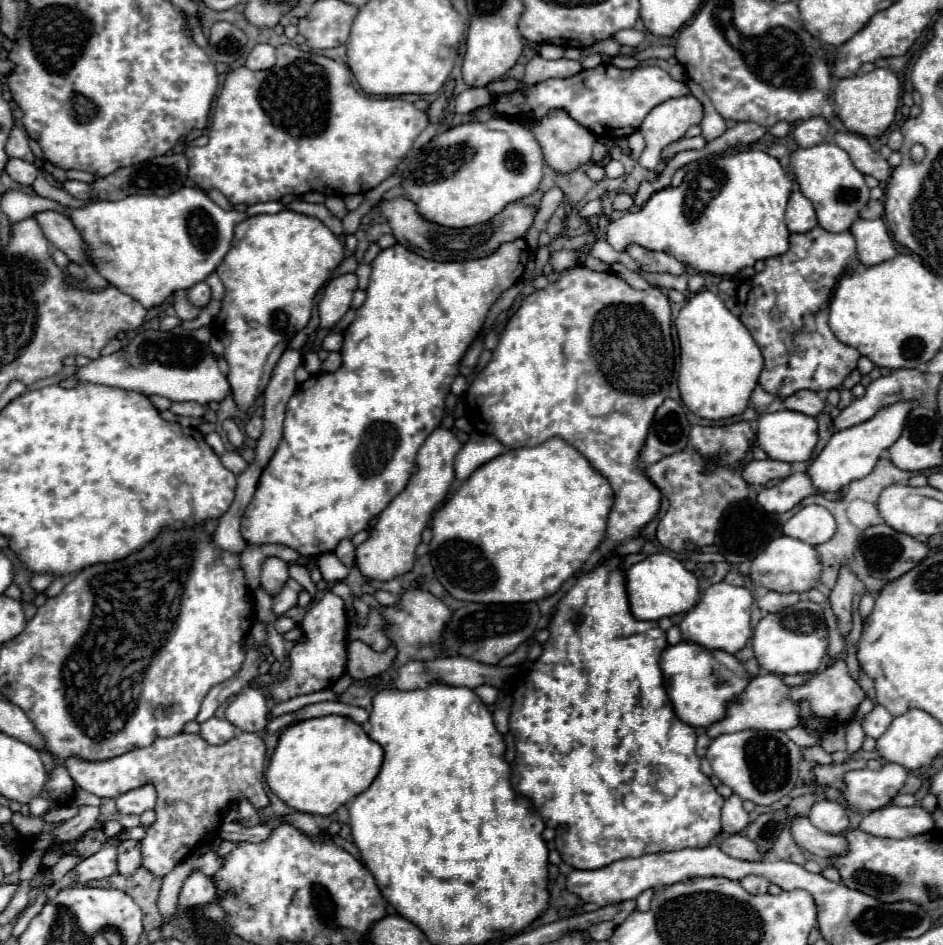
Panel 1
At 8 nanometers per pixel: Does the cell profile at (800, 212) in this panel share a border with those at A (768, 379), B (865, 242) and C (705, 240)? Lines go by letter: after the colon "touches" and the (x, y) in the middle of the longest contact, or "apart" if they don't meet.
A: touches (805, 231)
B: apart
C: touches (784, 219)

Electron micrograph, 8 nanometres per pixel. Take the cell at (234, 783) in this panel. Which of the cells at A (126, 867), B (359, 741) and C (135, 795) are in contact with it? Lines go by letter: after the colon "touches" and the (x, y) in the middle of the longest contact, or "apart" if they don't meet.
A: touches (141, 854)
B: touches (264, 772)
C: touches (142, 785)

